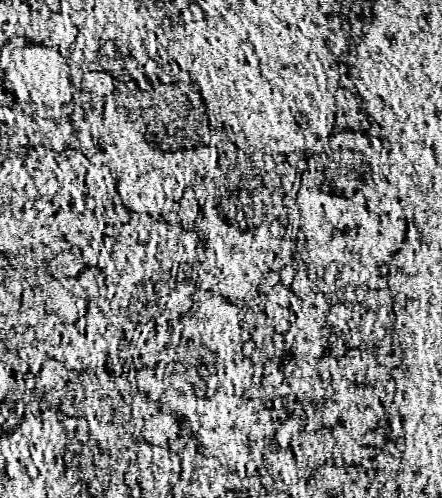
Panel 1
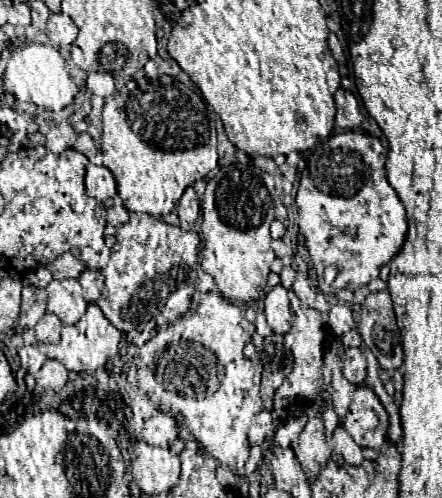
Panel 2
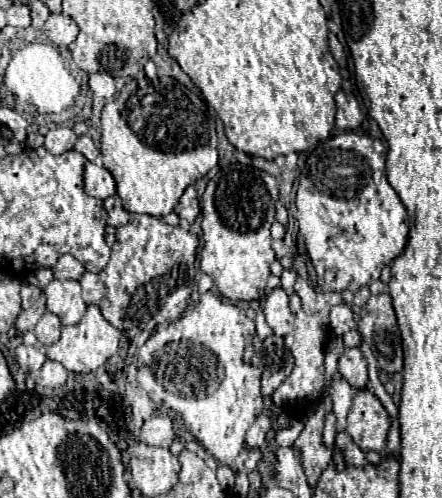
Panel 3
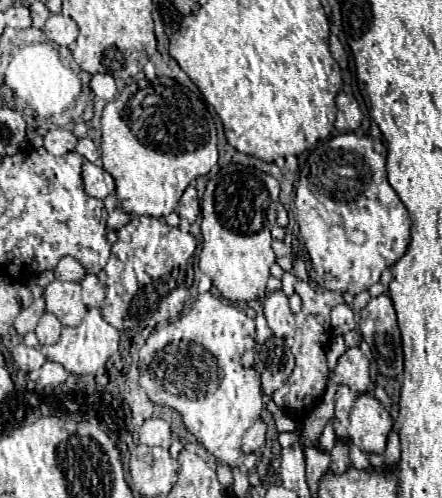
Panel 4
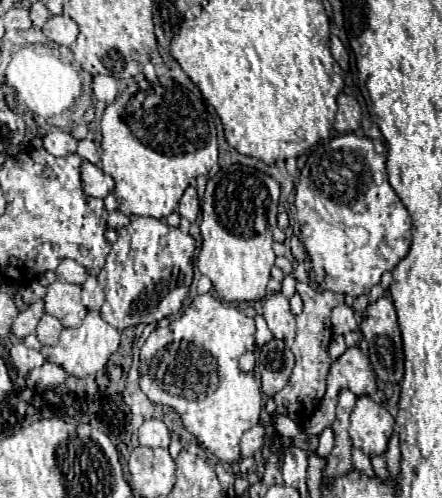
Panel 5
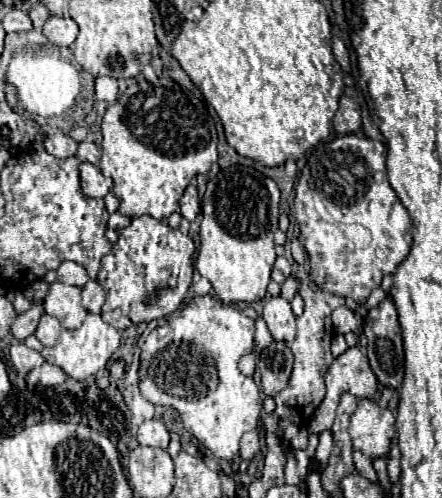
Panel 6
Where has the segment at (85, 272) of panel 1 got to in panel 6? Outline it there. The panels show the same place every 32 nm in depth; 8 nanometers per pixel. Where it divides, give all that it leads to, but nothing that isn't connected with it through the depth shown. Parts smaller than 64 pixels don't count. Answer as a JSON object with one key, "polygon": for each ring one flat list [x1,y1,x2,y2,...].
{"polygon":[[88,280,88,284,82,288,82,306,88,312,100,314,100,308,104,304,104,290,96,280]]}

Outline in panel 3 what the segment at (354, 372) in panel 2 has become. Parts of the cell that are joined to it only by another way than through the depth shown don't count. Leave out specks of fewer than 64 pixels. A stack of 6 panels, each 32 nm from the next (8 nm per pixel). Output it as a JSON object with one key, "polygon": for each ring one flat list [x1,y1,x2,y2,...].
{"polygon":[[346,348,340,356,338,372,356,390,364,390,368,382,368,363,360,348]]}

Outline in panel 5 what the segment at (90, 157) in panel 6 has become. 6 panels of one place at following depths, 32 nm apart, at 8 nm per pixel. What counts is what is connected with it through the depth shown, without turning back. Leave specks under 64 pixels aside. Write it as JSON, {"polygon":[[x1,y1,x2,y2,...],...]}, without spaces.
{"polygon":[[80,140,78,142,78,156,82,160,98,164,100,162,100,148,96,148,96,144,90,142,90,140]]}

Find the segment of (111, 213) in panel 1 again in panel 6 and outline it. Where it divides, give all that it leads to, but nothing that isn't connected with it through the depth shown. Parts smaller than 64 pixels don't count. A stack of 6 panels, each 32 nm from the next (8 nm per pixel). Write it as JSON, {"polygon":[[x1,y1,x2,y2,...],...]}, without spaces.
{"polygon":[[114,212,114,214,110,214,108,228,112,228,112,230,120,232,120,230,124,230,128,224,130,224,130,218,128,218,128,216,122,216,120,212]]}

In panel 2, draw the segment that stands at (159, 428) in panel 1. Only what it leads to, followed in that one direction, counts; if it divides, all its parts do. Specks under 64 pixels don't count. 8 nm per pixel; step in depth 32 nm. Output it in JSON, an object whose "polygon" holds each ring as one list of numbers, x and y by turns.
{"polygon":[[154,414,152,418,148,418,142,426,142,434,140,438,146,442,146,444,152,444,152,446,160,446,160,448,168,448,176,438,178,438,178,432,176,432,176,424,170,416,166,414]]}

